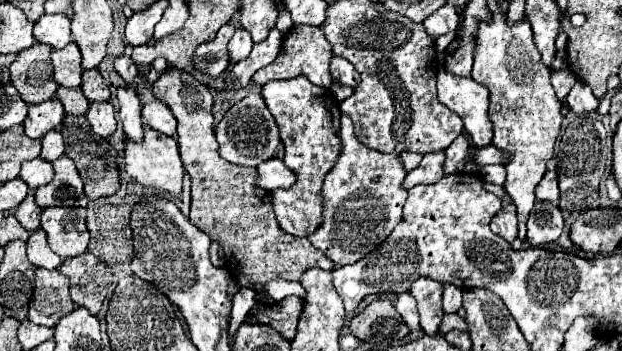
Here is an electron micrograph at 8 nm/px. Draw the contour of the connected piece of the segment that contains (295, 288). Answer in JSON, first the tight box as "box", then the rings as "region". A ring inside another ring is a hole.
{"box":[264,281,305,302],"region":[[[269,281],[265,285],[264,296],[274,302],[278,302],[289,295],[297,295],[305,301],[305,289],[301,283],[289,283],[289,281]]]}

